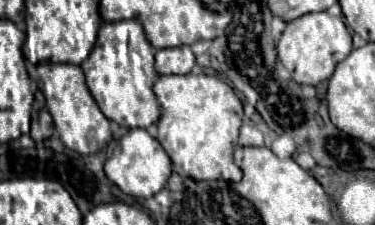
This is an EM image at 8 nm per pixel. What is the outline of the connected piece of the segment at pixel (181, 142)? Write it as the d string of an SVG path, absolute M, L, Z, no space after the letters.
M188 73L188 75L162 75L154 83L154 93L158 97L158 103L162 105L162 117L158 121L158 137L156 139L168 153L173 172L182 177L192 177L196 181L204 181L204 179L224 179L224 181L234 181L234 183L240 181L242 171L234 163L232 153L238 145L238 131L242 125L244 111L242 111L240 99L232 91L232 87L212 75Z

